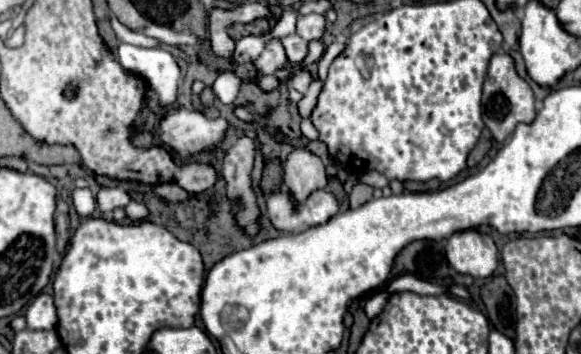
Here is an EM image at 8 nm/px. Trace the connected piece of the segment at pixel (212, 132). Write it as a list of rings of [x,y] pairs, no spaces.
[[[178,109],[166,113],[158,127],[158,139],[172,147],[178,155],[194,155],[222,141],[226,119],[206,119],[200,111]]]

